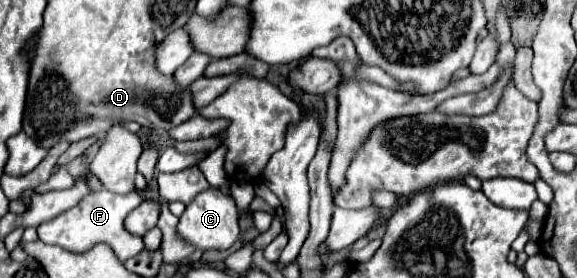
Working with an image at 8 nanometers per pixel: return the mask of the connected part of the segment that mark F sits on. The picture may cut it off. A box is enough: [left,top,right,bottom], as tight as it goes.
[37,190,143,262]

